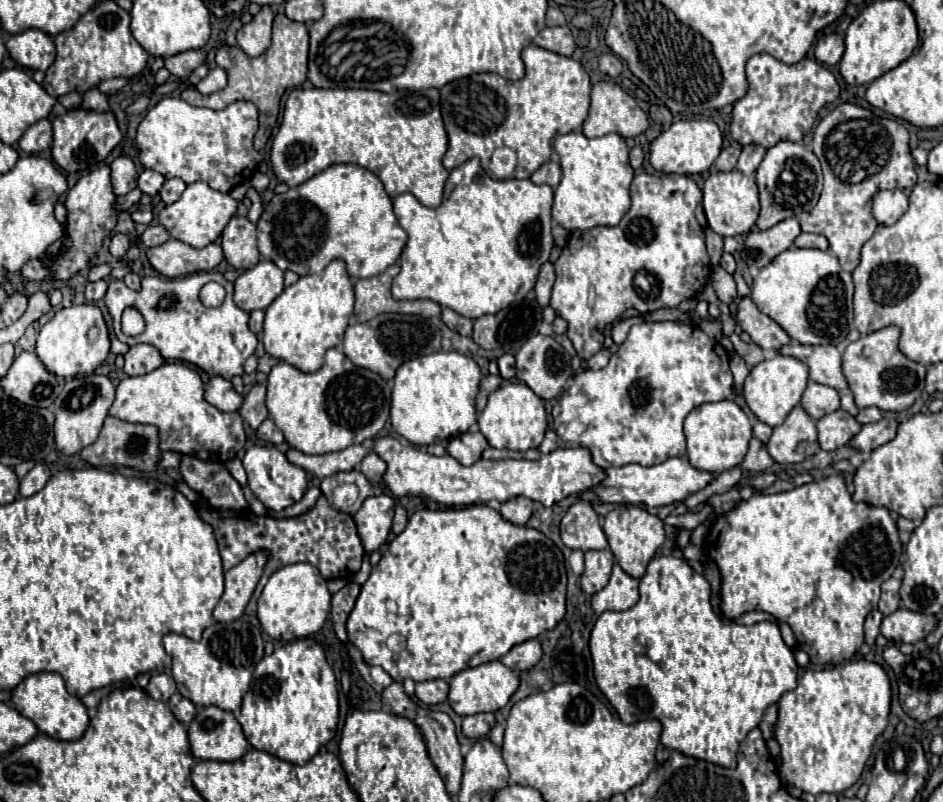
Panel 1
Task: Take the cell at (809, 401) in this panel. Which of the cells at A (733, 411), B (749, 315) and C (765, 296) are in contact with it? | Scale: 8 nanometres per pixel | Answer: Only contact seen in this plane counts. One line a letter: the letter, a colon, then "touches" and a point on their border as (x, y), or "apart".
A: apart
B: apart
C: apart

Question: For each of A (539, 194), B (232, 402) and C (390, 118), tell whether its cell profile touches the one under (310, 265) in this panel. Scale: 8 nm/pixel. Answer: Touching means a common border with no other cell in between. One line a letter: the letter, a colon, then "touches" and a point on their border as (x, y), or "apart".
A: touches (401, 227)
B: apart
C: touches (349, 163)

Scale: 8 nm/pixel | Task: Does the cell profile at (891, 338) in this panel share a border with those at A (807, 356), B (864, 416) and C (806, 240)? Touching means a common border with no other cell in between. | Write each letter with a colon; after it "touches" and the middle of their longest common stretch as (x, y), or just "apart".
A: touches (842, 371)
B: touches (875, 407)
C: apart

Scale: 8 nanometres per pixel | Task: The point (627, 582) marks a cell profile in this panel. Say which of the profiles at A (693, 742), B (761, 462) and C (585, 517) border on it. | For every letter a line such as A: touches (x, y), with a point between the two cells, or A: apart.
A: touches (628, 607)
B: apart
C: apart

